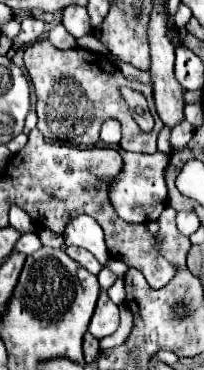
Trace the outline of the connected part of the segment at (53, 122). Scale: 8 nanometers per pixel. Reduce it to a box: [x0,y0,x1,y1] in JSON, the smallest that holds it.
[25,40,163,154]

